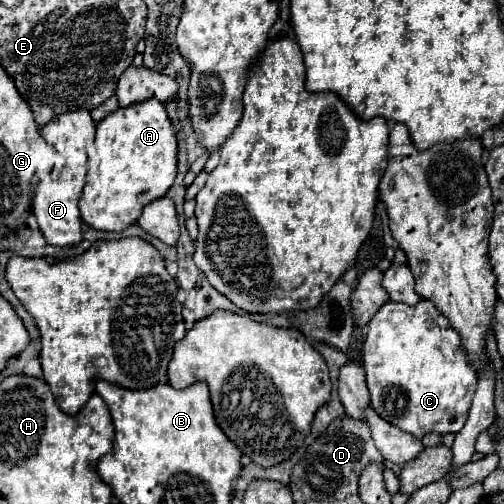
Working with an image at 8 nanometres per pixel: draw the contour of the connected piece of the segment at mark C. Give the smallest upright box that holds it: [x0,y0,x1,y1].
[362,299,476,439]

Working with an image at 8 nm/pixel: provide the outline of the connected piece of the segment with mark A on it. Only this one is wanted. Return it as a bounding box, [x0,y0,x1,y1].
[80,99,176,231]

